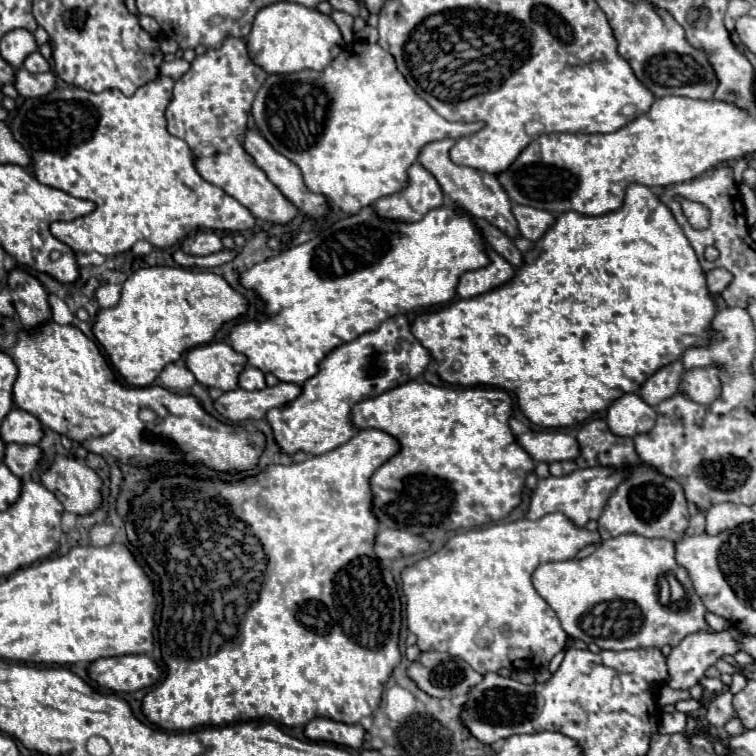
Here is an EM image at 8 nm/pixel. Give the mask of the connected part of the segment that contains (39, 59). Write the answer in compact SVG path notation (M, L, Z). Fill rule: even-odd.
M35 50L33 54L29 54L29 56L25 58L23 68L29 70L29 72L47 72L47 70L49 70L49 64L47 64L47 60Z

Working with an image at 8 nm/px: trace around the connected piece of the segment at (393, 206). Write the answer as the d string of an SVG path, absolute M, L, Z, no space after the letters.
M413 164L409 170L407 186L391 196L385 196L373 204L379 218L395 220L395 222L417 222L429 210L439 208L443 204L443 192L421 164Z

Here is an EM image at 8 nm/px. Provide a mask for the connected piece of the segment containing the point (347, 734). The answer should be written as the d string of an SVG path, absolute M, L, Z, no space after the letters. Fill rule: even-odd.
M315 718L305 726L305 736L317 742L331 742L347 748L361 748L365 730L361 724L343 724L331 718Z

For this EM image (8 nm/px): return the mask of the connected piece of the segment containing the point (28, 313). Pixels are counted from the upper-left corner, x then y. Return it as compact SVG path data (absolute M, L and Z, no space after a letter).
M13 268L9 272L9 294L13 298L13 306L21 318L23 328L35 328L35 324L43 324L43 320L51 320L47 292L41 282L25 272L23 268Z

